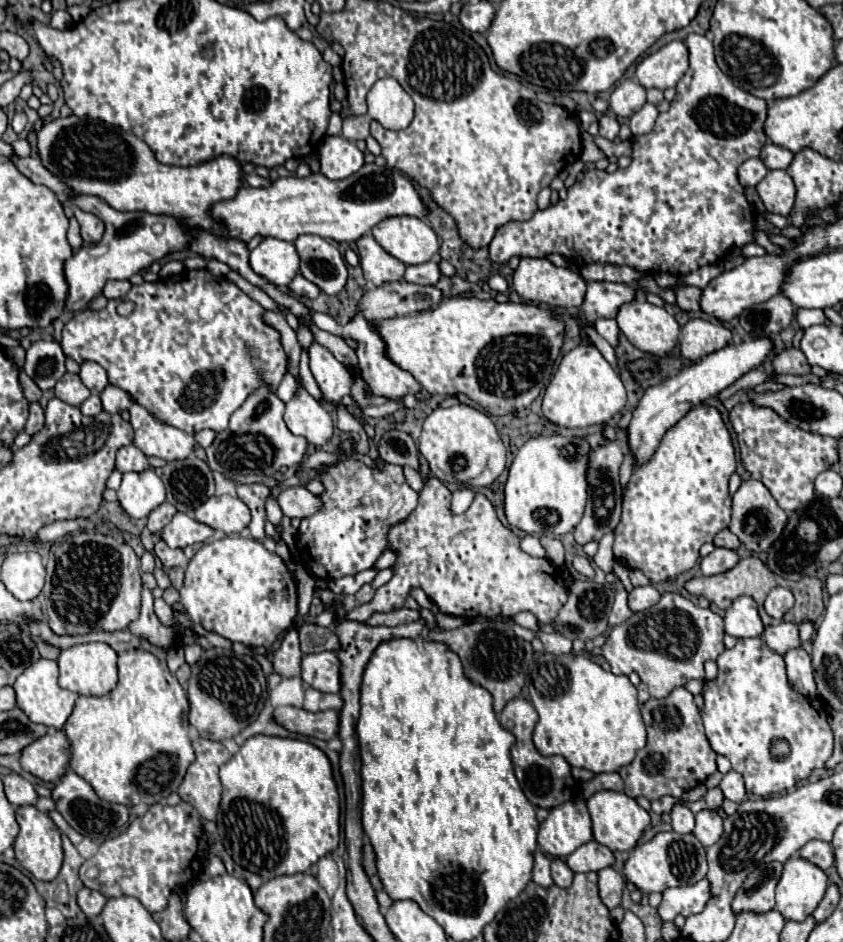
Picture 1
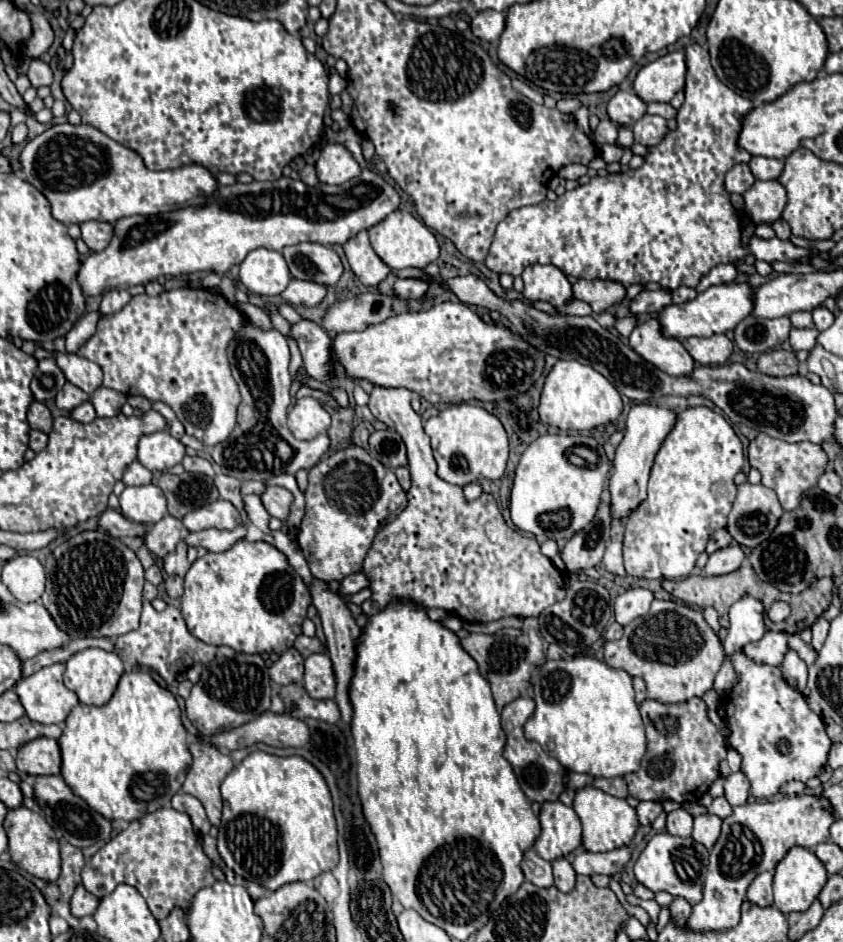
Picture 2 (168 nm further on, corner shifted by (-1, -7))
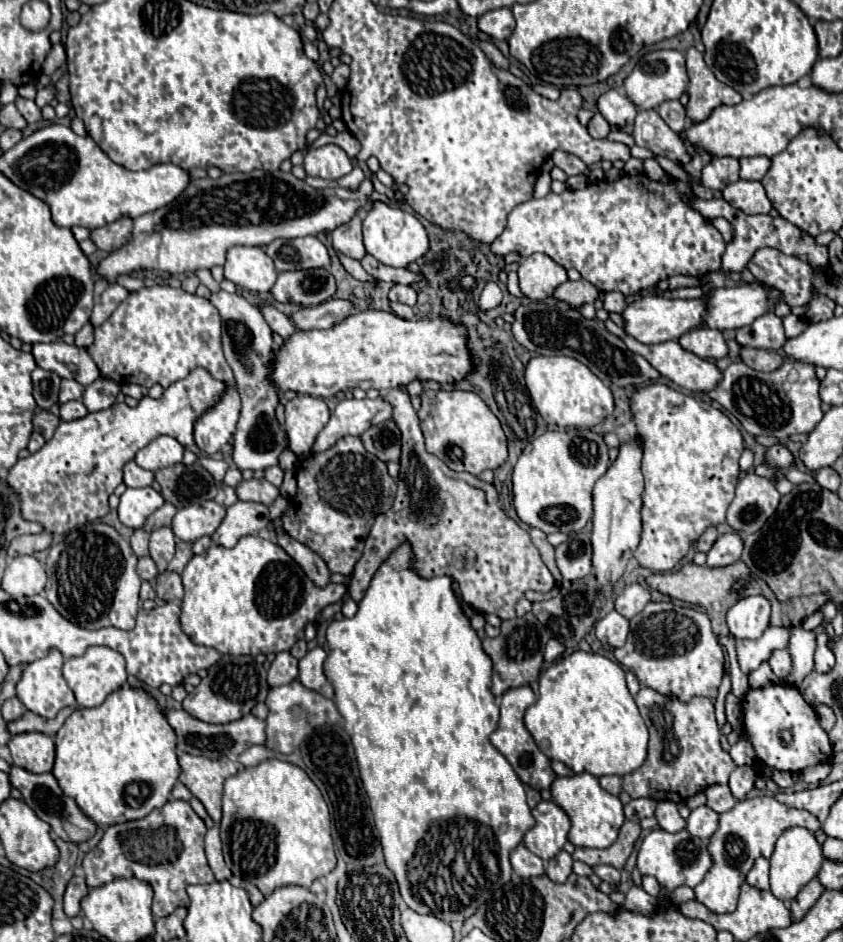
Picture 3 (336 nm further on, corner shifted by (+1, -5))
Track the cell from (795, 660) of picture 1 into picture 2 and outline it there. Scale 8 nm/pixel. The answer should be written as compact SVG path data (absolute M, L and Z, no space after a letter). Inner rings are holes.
M787 651L785 659L781 663L781 673L791 687L795 687L797 691L803 691L803 687L807 683L807 665L799 659L799 655L795 651Z

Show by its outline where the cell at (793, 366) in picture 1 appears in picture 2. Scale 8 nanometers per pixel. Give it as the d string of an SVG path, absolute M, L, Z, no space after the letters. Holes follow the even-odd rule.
M775 349L775 351L763 353L757 359L757 369L765 375L785 377L785 375L799 373L799 361L797 361L793 351L789 353L789 351L783 351L783 349Z

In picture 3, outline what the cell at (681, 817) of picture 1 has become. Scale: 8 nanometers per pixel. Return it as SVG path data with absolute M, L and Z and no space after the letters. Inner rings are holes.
M659 801L657 811L655 811L655 819L659 821L659 827L669 833L679 833L687 825L687 821L679 815L677 805L673 801Z

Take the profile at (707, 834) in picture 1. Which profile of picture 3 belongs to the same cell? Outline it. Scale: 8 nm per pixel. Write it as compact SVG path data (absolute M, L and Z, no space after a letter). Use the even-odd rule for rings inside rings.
M703 805L703 807L697 807L691 811L691 815L687 819L687 831L695 837L709 839L717 831L717 821L719 821L719 815L713 809L709 809L707 805Z

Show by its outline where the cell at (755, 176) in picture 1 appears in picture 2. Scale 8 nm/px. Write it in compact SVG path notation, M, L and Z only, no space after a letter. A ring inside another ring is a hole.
M739 163L727 171L723 185L725 185L725 191L729 193L743 193L747 191L747 187L751 187L751 183L755 183L751 169L747 167L747 163Z

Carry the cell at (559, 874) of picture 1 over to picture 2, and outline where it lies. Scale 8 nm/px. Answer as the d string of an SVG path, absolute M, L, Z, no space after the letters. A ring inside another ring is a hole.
M561 857L561 859L555 859L553 861L553 879L555 879L555 887L563 893L571 891L575 887L575 869L571 867L571 863Z

